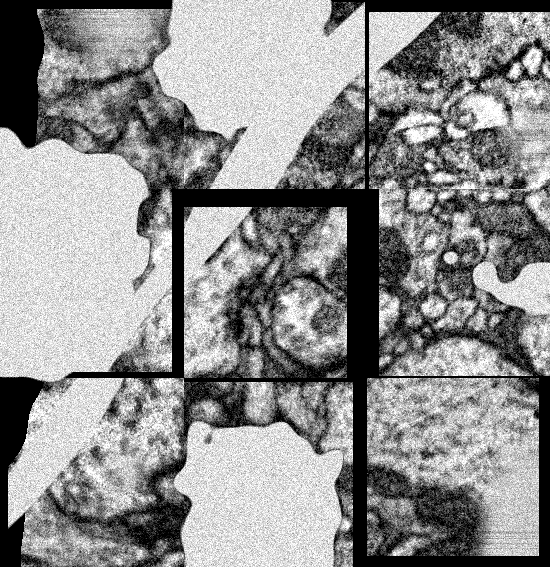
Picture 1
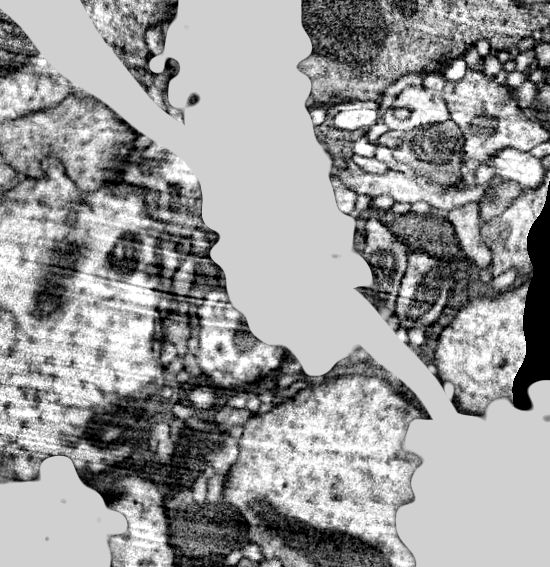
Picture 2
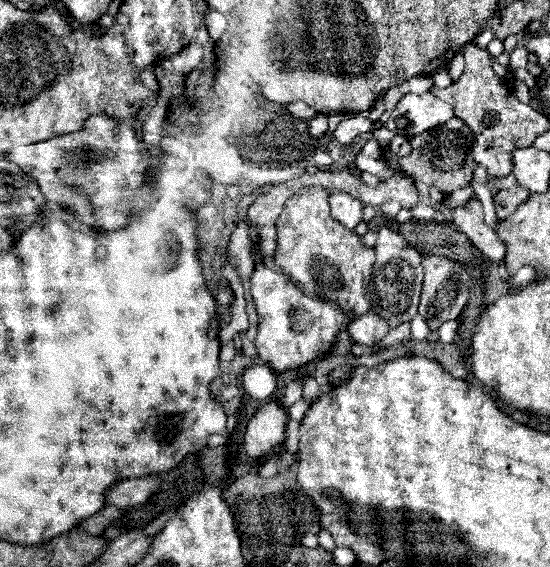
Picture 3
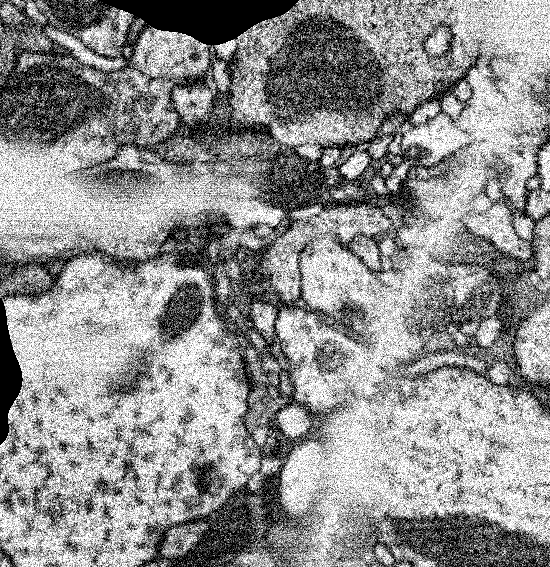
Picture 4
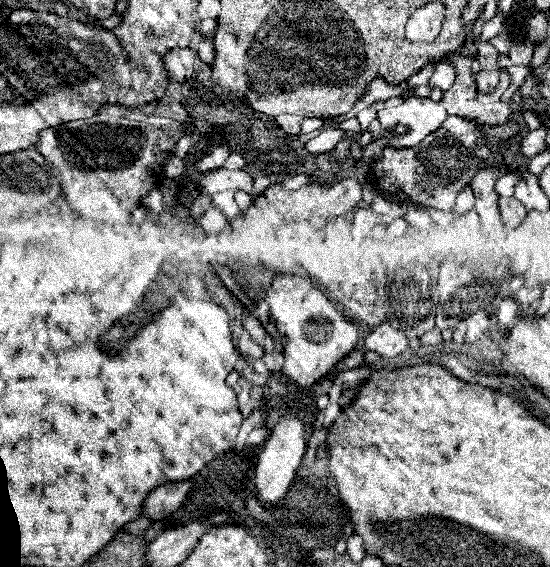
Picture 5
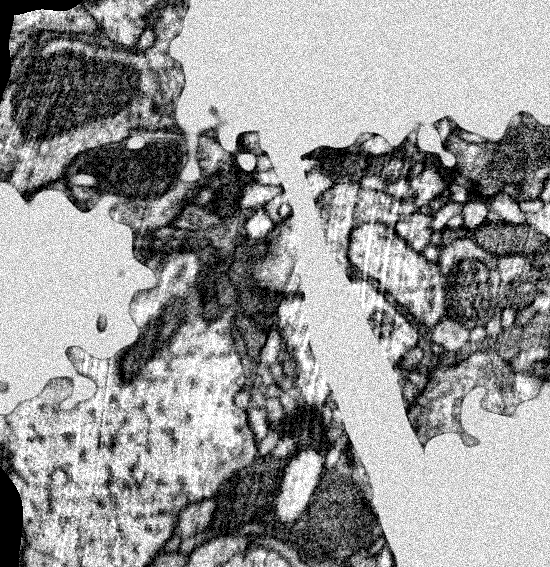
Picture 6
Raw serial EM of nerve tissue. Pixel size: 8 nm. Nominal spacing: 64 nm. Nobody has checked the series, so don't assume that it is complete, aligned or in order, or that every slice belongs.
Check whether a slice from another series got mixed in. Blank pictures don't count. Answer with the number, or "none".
none

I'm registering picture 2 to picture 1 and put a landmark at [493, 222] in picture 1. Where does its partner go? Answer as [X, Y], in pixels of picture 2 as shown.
[416, 235]

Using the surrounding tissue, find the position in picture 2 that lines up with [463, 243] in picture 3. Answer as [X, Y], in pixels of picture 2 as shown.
[450, 243]

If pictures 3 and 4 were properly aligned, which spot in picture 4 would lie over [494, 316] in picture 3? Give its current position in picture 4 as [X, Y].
[528, 318]

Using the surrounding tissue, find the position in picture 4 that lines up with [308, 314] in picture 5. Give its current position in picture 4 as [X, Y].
[319, 343]

